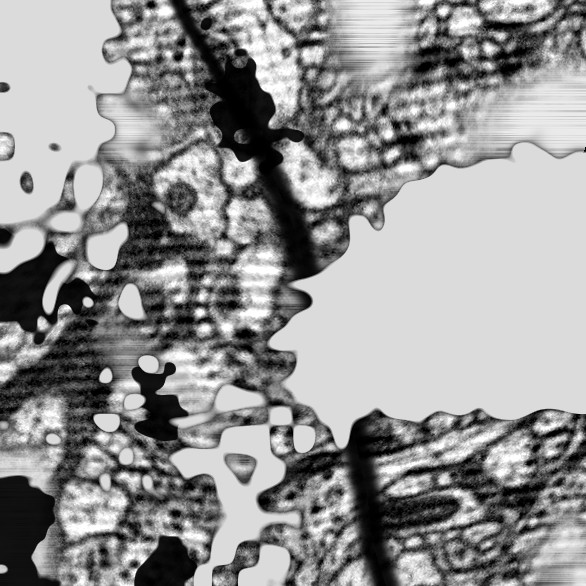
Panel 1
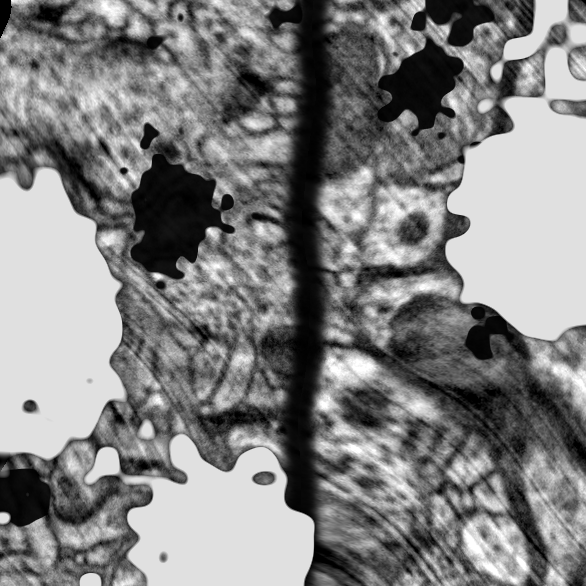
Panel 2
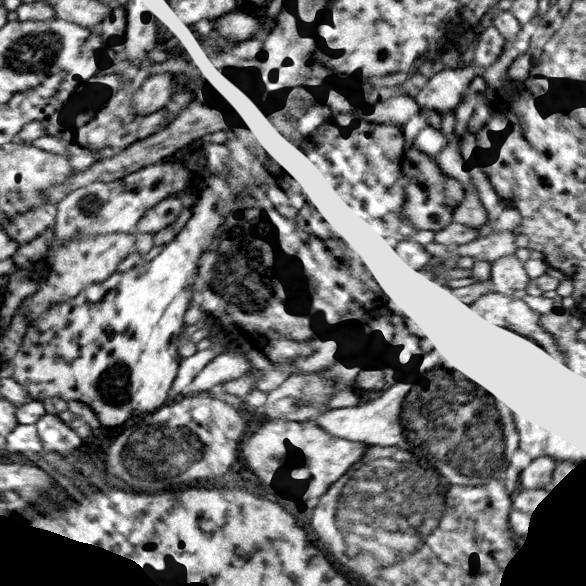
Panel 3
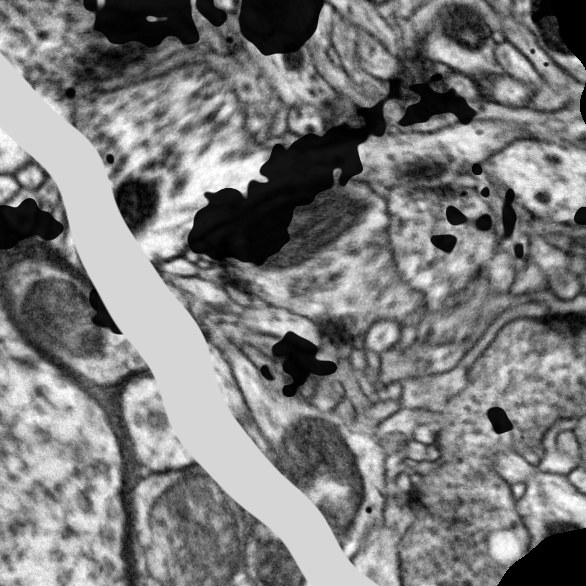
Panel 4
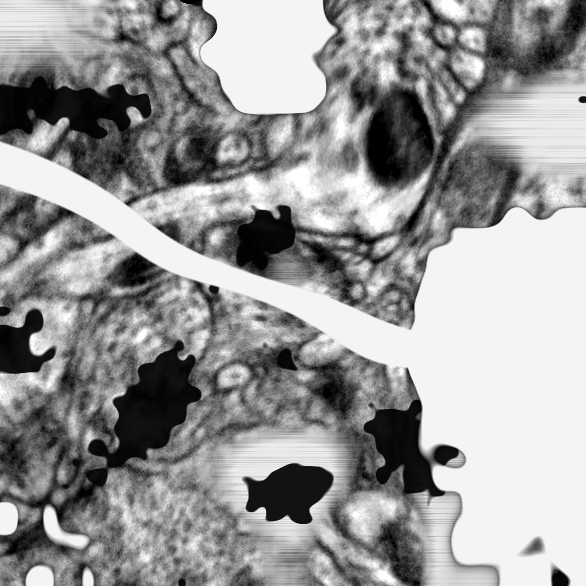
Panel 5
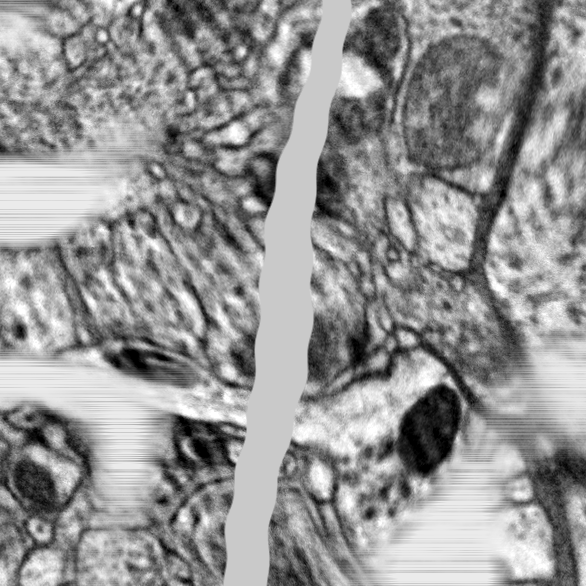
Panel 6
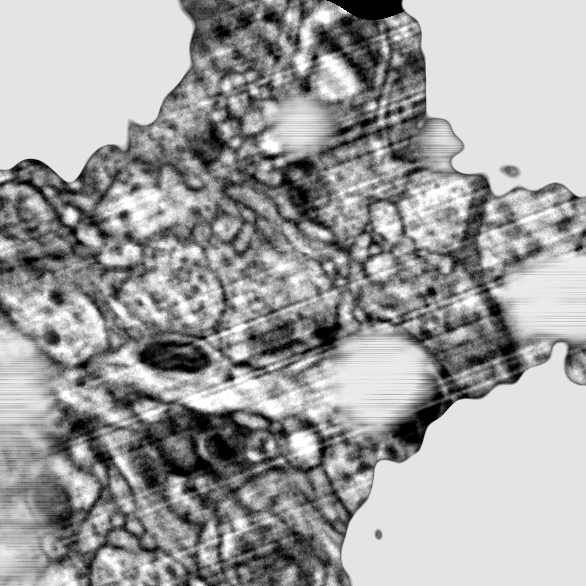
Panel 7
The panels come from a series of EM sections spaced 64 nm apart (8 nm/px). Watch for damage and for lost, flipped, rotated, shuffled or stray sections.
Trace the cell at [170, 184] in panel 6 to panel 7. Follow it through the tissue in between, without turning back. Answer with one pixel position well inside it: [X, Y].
[148, 200]

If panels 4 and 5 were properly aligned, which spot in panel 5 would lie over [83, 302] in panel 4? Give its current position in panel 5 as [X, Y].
[448, 187]

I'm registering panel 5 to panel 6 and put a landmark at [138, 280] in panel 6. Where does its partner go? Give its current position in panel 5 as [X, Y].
[155, 337]

